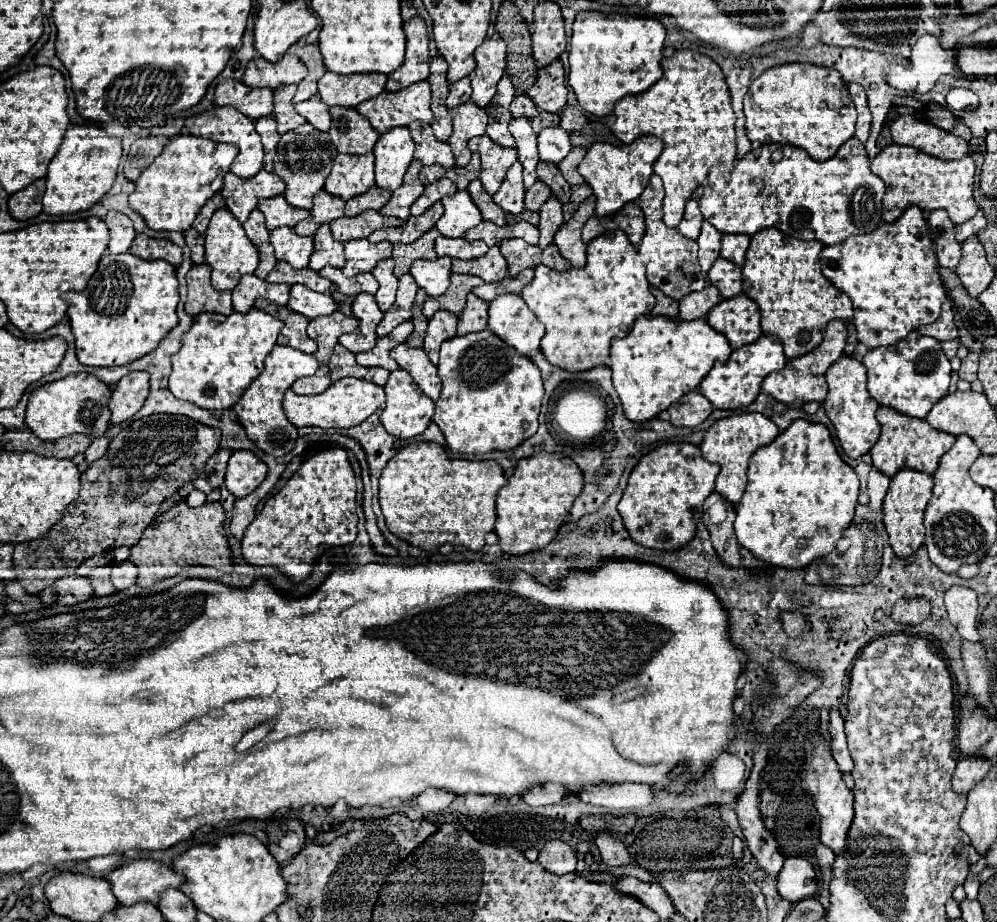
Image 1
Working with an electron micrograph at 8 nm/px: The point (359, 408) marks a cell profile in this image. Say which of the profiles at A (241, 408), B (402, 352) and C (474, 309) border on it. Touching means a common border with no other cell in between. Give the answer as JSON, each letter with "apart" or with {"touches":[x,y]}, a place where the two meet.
{"A":{"touches":[284,412]},"B":"apart","C":"apart"}

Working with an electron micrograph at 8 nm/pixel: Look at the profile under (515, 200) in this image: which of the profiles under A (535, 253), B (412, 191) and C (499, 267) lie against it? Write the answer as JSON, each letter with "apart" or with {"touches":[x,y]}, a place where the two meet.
{"A":"apart","B":"apart","C":"apart"}

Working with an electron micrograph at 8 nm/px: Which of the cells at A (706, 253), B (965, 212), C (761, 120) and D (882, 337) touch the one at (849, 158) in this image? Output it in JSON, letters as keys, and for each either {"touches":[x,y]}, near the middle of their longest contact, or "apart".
{"A":{"touches":[713,226]},"B":{"touches":[884,185]},"C":{"touches":[805,149]},"D":{"touches":[873,229]}}

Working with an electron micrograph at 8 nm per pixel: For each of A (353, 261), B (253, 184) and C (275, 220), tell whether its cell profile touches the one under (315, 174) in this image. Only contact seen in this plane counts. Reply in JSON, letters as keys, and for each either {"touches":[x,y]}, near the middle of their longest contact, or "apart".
{"A":"apart","B":{"touches":[282,180]},"C":{"touches":[293,205]}}

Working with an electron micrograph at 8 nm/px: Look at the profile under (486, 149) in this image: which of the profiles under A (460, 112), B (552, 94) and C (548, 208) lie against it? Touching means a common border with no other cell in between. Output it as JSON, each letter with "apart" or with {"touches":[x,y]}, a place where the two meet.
{"A":{"touches":[471,139]},"B":"apart","C":"apart"}

